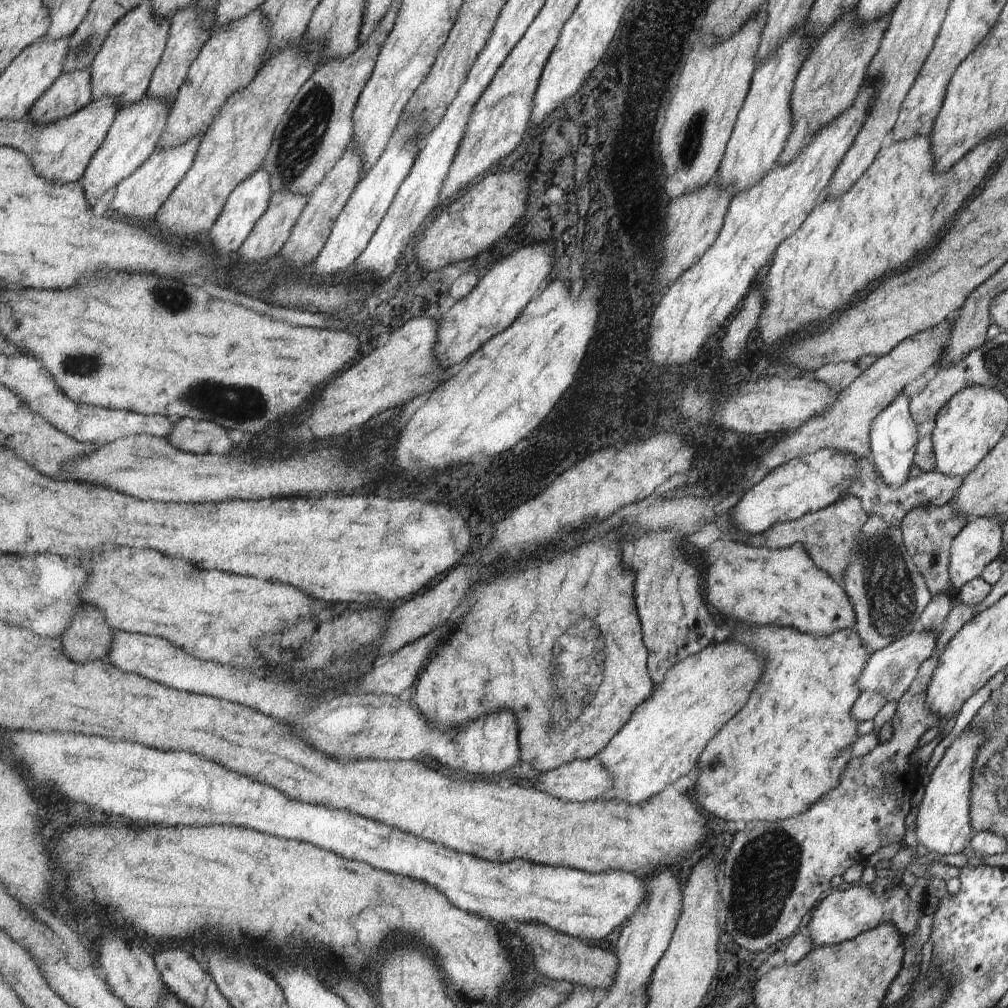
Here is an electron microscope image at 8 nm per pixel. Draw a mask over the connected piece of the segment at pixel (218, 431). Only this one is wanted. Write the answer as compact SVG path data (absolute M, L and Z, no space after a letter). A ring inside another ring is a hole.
M189 418L178 420L167 440L179 450L196 455L227 455L233 448L225 428L213 422L197 422Z

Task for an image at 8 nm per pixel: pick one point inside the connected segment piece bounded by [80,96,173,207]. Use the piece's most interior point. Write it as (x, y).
(134, 136)

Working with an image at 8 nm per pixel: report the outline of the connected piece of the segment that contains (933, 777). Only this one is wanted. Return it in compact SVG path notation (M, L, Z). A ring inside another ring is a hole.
M969 725L955 736L941 759L933 768L927 784L924 786L923 797L917 807L915 820L915 836L917 844L922 844L927 852L937 854L957 854L969 845L974 832L969 822L971 769L978 749L984 741L984 734Z

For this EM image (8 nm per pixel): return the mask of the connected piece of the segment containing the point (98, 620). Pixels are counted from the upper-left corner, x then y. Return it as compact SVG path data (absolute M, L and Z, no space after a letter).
M83 604L72 618L72 626L59 640L65 646L65 654L77 662L99 660L112 648L115 632L109 626L104 612L95 605Z

